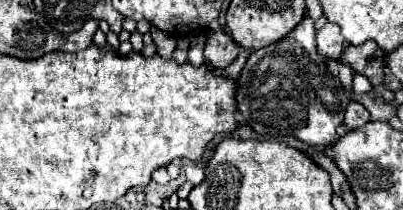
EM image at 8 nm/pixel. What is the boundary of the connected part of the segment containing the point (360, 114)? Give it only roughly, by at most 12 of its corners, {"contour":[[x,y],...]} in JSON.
{"contour":[[351,102],[345,110],[349,130],[365,126],[369,112],[363,104]]}

